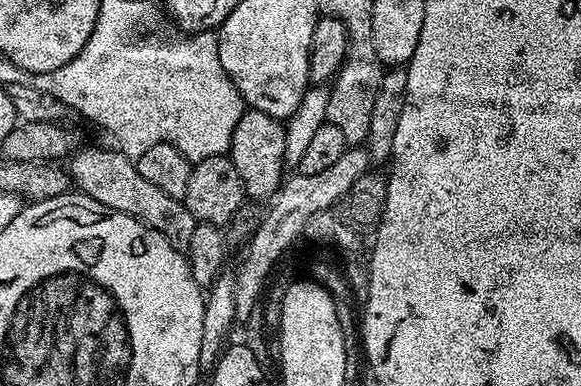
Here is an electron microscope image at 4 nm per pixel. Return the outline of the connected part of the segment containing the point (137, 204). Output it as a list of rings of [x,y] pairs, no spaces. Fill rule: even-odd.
[[[109,146],[84,147],[75,150],[68,159],[68,174],[73,186],[81,194],[100,201],[100,205],[108,205],[108,209],[136,217],[144,225],[156,229],[156,233],[165,237],[172,249],[185,253],[188,245],[192,245],[192,229],[196,229],[198,224],[185,202],[176,197],[168,197],[168,193],[163,193],[157,185],[150,184],[140,174],[137,162],[121,151]]]

